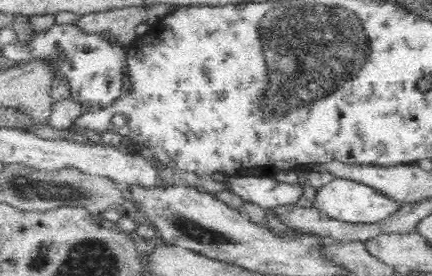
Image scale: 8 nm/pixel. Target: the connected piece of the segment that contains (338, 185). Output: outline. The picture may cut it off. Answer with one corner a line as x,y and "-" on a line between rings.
336,176
329,184
317,189
316,199
312,202
312,206
326,212
329,218
360,225
384,221
385,218
389,218
389,215
395,214
403,204
388,194
383,194
374,186

